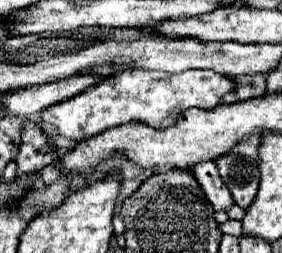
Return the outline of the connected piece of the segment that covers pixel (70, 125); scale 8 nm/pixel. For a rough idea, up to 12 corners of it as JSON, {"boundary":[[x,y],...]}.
{"boundary":[[124,70],[44,110],[78,142],[142,122],[162,130],[216,108],[212,70]]}

